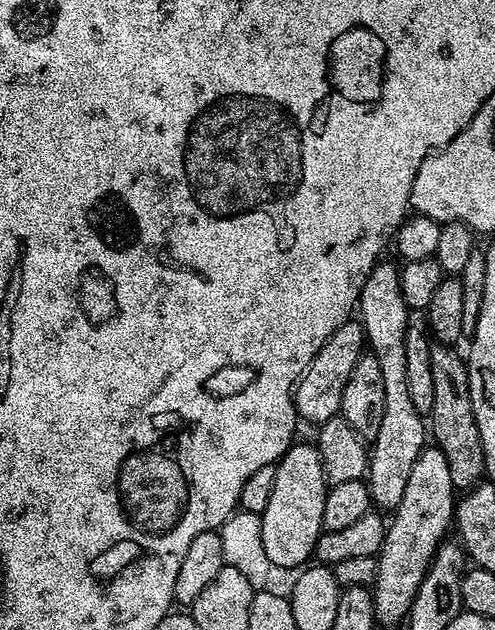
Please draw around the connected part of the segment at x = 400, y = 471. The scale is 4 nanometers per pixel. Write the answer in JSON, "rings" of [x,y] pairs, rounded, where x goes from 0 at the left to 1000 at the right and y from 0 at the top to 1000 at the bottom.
{"rings":[[[770,413],[739,438],[739,451],[727,465],[723,505],[735,519],[735,533],[747,560],[764,571],[772,589],[772,622],[780,622],[780,641],[772,648],[772,675],[764,692],[749,697],[747,725],[739,763],[752,795],[770,811],[798,811],[820,783],[820,767],[844,724],[861,713],[861,663],[836,648],[828,614],[820,605],[820,527],[828,516],[828,494],[812,467],[806,421]]]}

